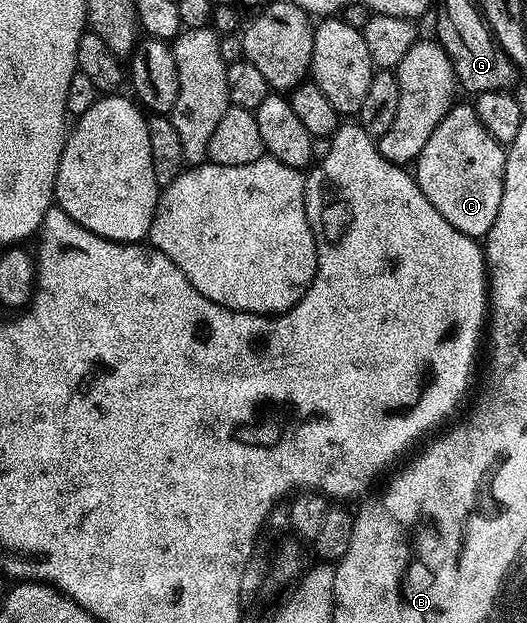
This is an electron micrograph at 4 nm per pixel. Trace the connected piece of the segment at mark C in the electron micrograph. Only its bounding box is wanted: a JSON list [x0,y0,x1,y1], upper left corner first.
[415,105,506,240]

